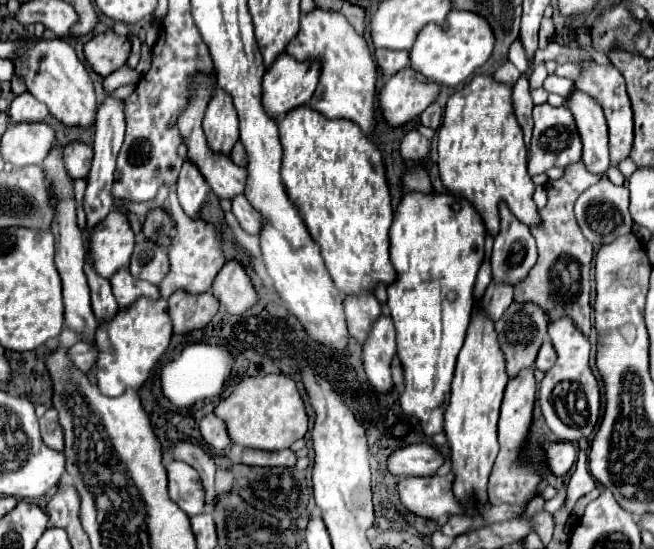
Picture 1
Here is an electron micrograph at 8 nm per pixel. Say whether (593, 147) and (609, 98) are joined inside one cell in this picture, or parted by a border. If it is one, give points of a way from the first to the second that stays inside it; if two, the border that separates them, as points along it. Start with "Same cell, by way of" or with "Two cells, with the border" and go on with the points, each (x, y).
Two cells, with the border (575, 89), (589, 94), (602, 105), (609, 128), (611, 165)

